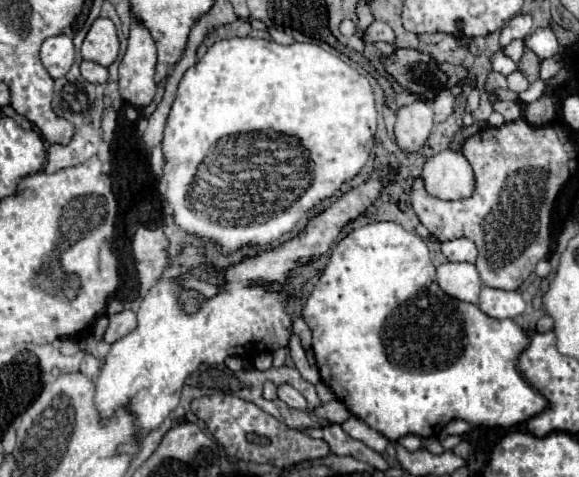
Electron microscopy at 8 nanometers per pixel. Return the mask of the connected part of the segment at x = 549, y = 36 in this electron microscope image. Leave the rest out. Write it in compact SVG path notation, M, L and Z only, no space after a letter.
M537 28L535 32L531 32L531 36L525 38L525 46L533 50L539 56L539 60L551 58L560 51L560 45L551 28Z

